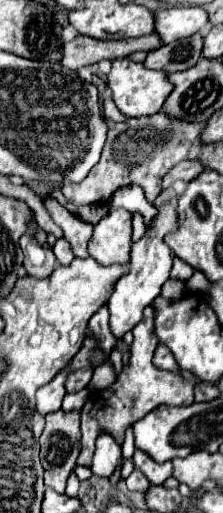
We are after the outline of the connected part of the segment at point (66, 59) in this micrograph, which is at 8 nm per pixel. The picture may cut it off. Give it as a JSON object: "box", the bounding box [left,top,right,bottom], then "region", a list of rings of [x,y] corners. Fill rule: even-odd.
{"box":[61,35,163,69],"region":[[[77,35],[73,41],[61,47],[61,65],[69,69],[79,69],[83,65],[93,65],[101,59],[119,59],[135,51],[153,51],[163,45],[159,35],[131,37],[131,39],[113,39],[101,41],[87,35]]]}

